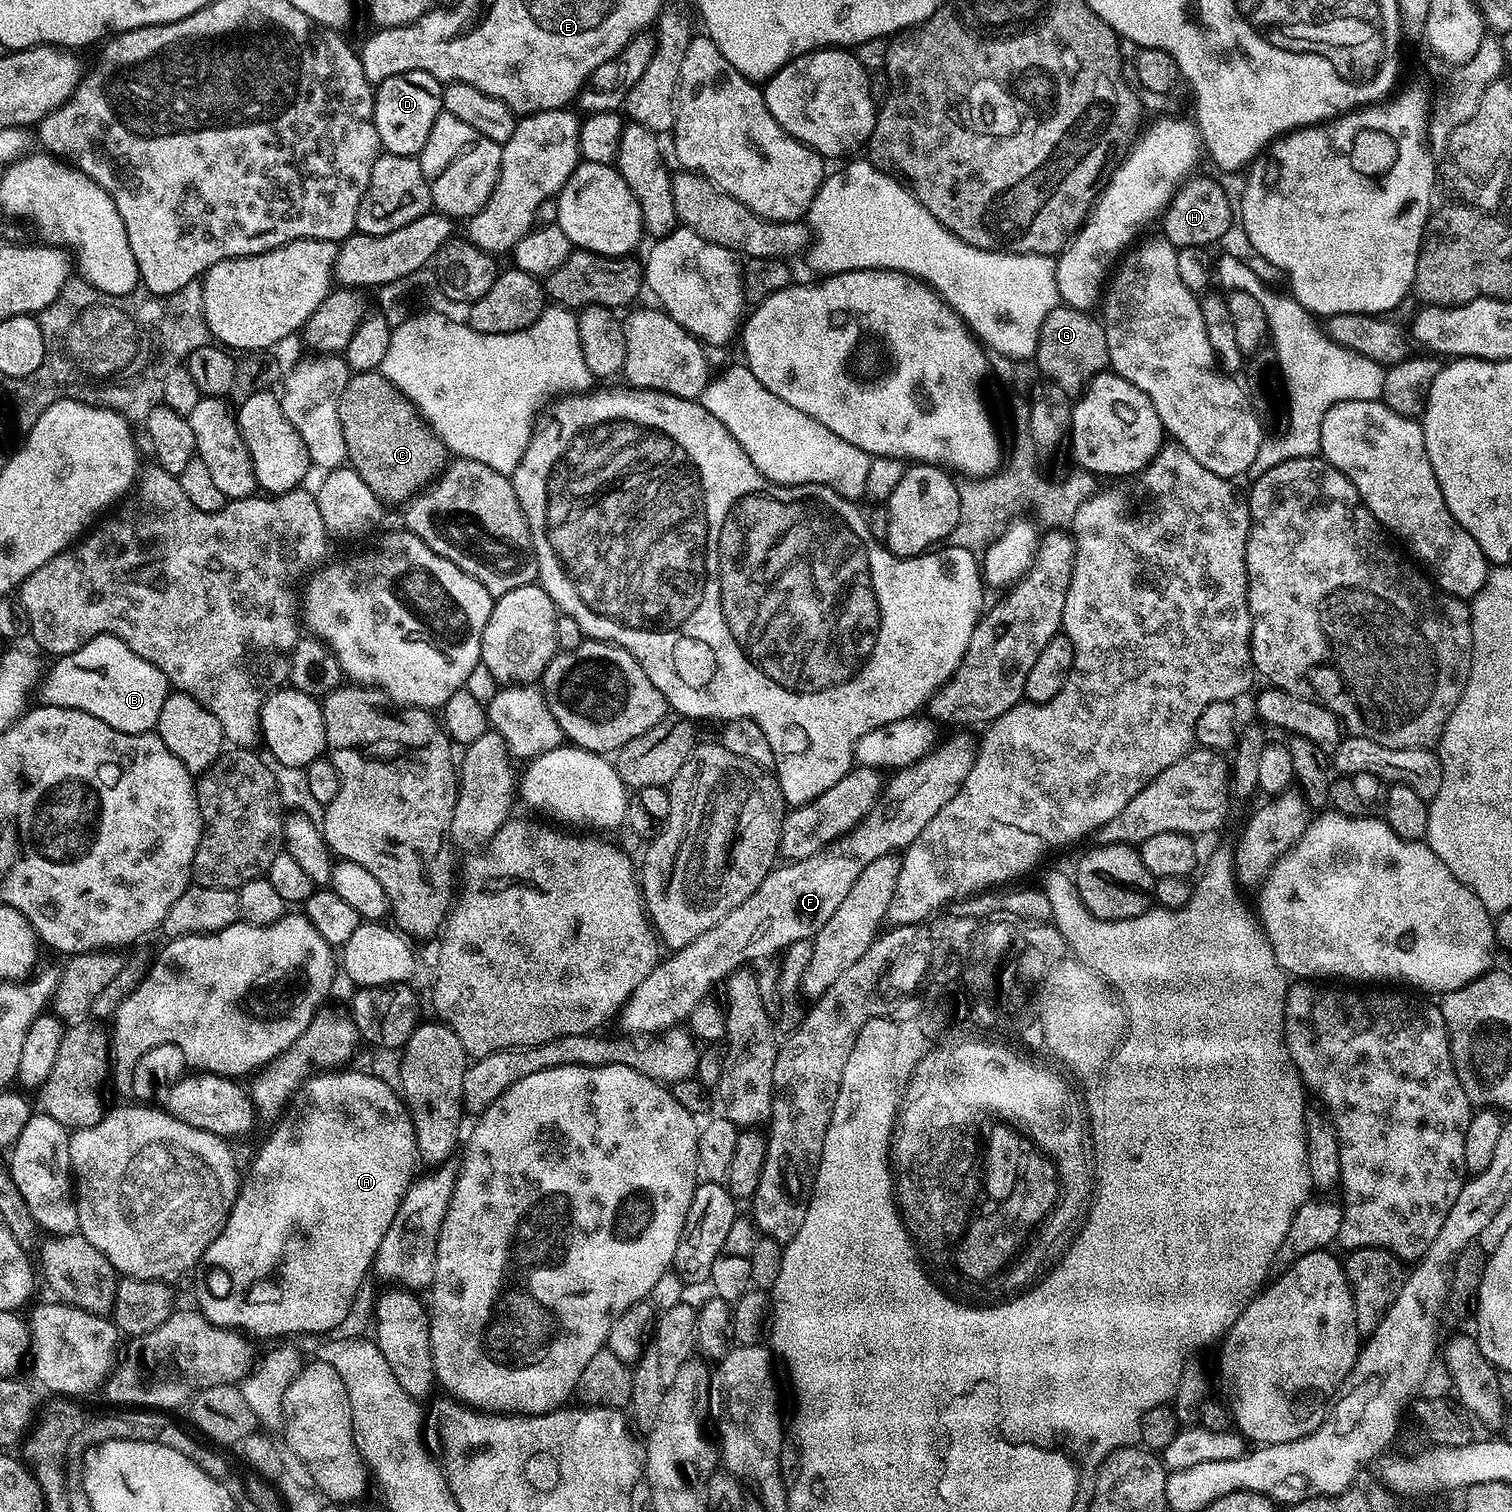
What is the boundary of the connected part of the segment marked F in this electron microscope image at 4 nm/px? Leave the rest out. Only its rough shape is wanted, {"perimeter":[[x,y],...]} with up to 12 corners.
{"perimeter":[[941,739],[822,850],[773,867],[657,963],[623,1031],[680,1026],[751,960],[812,940],[874,858],[909,848],[976,761]]}

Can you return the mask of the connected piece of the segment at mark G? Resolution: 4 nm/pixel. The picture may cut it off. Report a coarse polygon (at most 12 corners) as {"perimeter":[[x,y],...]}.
{"perimeter":[[1059,304],[1039,331],[1041,375],[1079,397],[1109,367],[1103,323]]}

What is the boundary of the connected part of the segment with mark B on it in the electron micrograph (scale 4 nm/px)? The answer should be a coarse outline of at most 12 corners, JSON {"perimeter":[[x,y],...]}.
{"perimeter":[[116,636],[59,657],[41,705],[126,734],[155,729],[170,685]]}

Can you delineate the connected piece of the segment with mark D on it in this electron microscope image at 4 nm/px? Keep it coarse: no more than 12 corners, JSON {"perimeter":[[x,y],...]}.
{"perimeter":[[394,74],[374,92],[381,149],[419,157],[440,117],[441,81]]}

